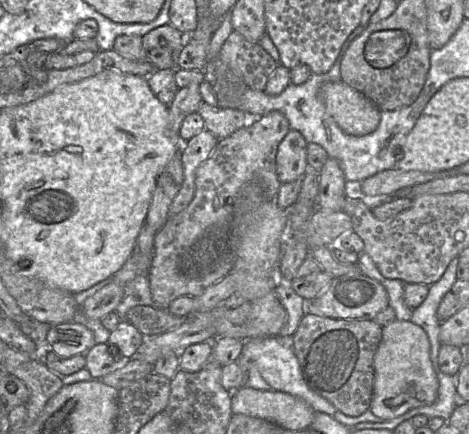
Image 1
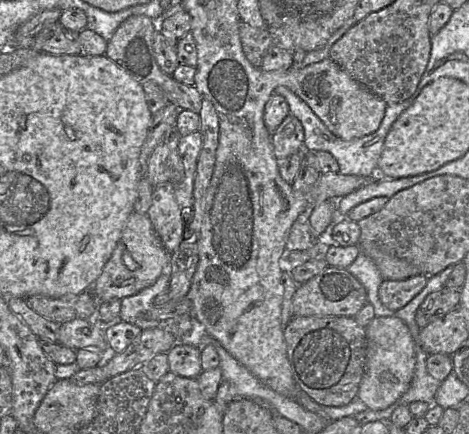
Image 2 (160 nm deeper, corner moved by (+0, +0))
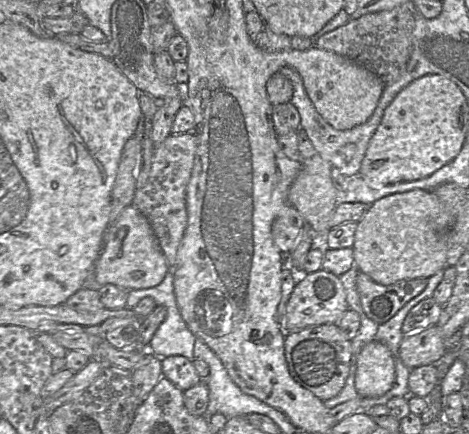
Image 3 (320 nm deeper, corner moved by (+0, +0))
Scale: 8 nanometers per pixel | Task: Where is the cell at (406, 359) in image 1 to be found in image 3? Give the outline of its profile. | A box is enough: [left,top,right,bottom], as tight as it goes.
[355,342,395,398]

